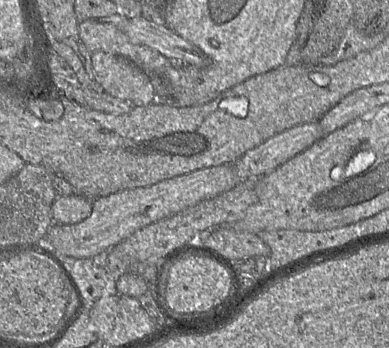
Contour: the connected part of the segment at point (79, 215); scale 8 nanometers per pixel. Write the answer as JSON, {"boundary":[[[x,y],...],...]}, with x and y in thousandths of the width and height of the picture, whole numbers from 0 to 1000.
{"boundary":[[[201,557],[147,563],[131,601],[136,644],[183,647],[211,638],[234,618],[237,575]]]}

